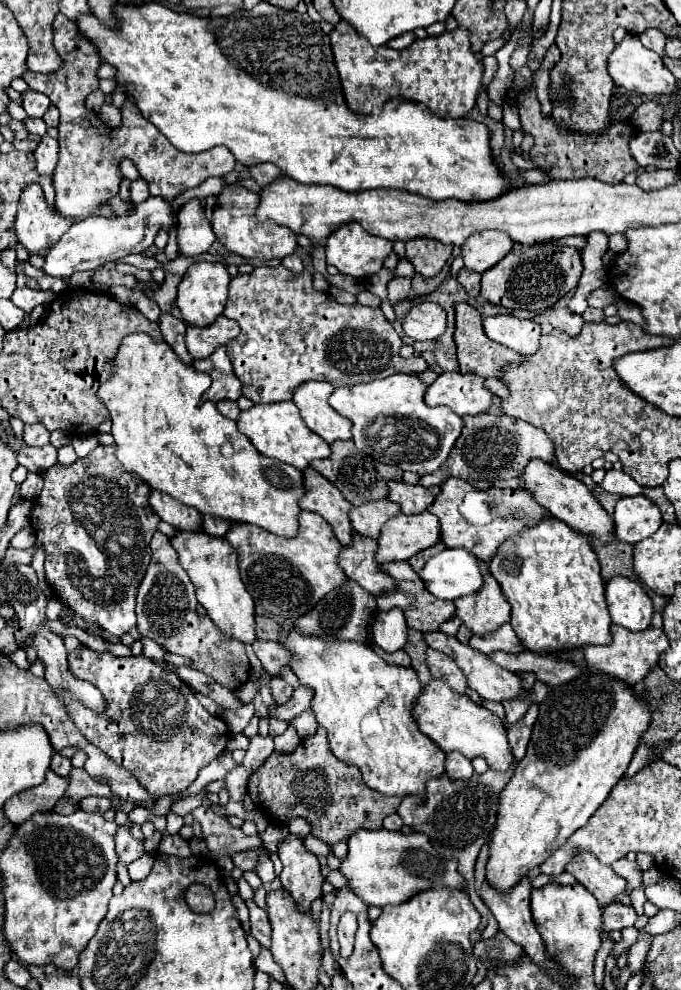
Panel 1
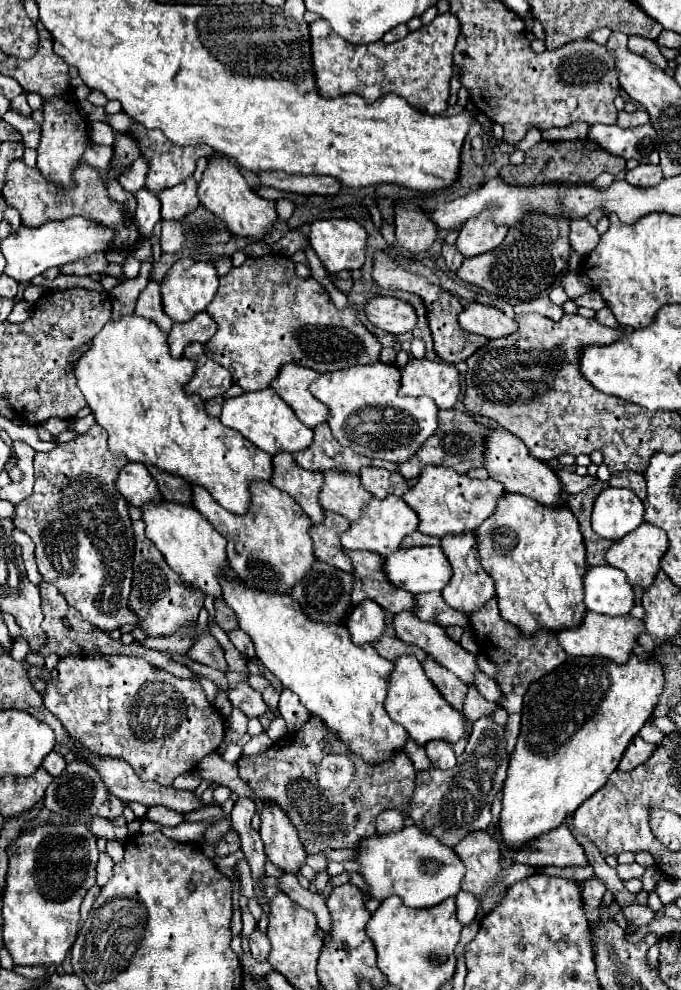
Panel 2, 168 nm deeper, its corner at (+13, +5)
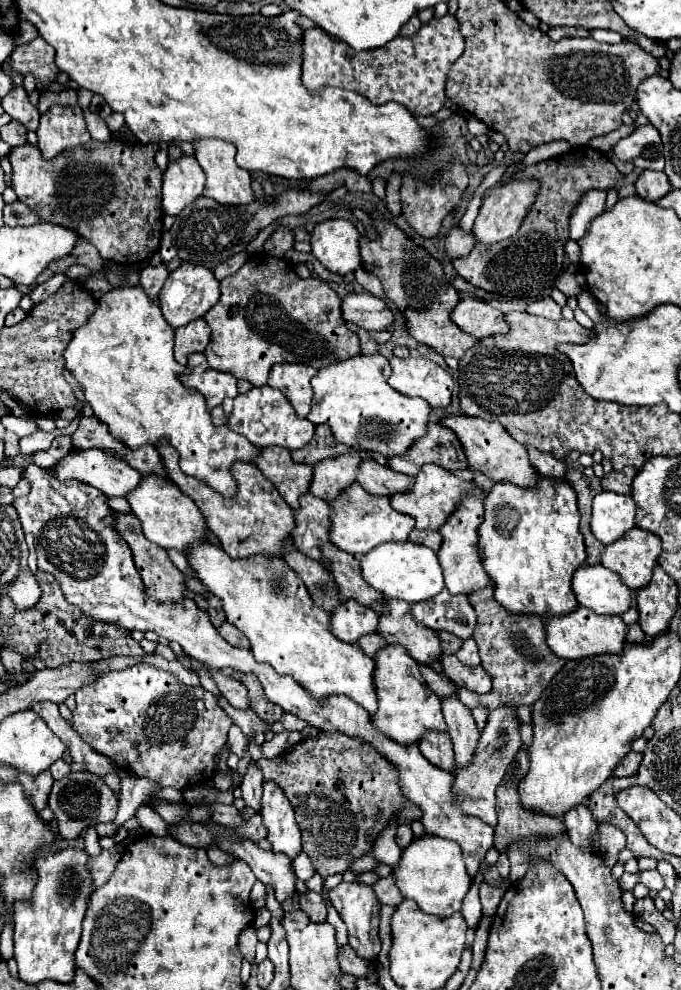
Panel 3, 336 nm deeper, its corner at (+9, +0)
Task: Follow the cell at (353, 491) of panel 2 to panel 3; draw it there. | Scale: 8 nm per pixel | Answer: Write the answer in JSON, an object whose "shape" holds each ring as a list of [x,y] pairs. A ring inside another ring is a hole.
{"shape":[[[352,448],[352,452],[342,454],[340,458],[316,462],[316,466],[312,466],[314,476],[310,482],[310,492],[330,502],[342,488],[348,488],[352,482],[356,482],[360,460],[360,448]]]}

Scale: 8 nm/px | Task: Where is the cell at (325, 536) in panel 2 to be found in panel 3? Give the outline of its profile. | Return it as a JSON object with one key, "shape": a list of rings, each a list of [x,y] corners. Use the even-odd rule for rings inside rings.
{"shape":[[[306,492],[300,496],[300,508],[294,510],[296,526],[290,532],[294,546],[306,554],[308,558],[322,560],[320,544],[328,542],[328,528],[330,528],[330,506],[314,498],[314,494]]]}

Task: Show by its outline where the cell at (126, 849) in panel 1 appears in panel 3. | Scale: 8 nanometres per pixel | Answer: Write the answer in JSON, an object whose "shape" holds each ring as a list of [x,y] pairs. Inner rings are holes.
{"shape":[[[72,772],[70,776],[54,782],[48,806],[52,808],[52,812],[58,820],[60,836],[62,838],[72,838],[72,828],[74,830],[86,830],[92,824],[112,822],[116,818],[118,798],[98,776],[94,776],[90,772]],[[74,824],[80,824],[80,826],[74,826]]]}

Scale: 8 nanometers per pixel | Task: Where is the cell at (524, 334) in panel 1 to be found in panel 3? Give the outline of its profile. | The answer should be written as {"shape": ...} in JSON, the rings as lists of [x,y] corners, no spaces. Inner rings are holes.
{"shape":[[[470,296],[460,298],[450,318],[460,330],[472,334],[478,340],[492,334],[504,334],[508,330],[508,324],[500,310],[496,310],[484,300],[470,298]]]}

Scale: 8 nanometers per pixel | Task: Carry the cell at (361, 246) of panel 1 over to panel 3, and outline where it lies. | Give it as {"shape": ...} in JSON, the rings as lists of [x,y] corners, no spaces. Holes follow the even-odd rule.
{"shape":[[[324,220],[314,226],[310,246],[312,254],[318,262],[336,272],[348,274],[360,268],[360,248],[358,248],[360,232],[348,220]]]}

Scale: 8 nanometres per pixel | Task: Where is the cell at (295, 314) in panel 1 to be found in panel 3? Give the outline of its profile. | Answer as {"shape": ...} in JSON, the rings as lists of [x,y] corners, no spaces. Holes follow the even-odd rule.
{"shape":[[[256,254],[246,260],[246,264],[232,276],[220,282],[220,300],[204,316],[212,328],[210,344],[206,348],[208,364],[220,372],[228,372],[236,378],[248,380],[254,386],[264,386],[268,372],[280,362],[300,362],[314,366],[316,370],[358,356],[360,340],[356,332],[348,330],[340,316],[340,296],[320,278],[300,278],[284,258],[274,258],[270,254]]]}

